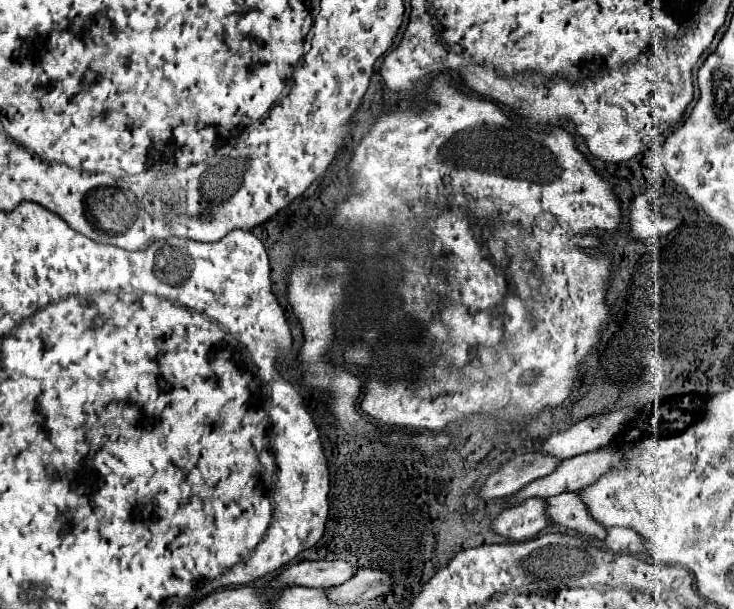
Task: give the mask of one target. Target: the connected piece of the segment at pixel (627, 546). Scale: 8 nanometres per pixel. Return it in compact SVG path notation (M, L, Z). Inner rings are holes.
M607 528L605 546L617 554L639 554L645 550L645 546L641 546L641 538L637 538L629 528Z

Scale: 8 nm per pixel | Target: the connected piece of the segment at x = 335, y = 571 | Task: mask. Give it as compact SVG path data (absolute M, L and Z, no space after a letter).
M317 560L317 562L297 562L277 574L277 580L285 586L305 586L305 588L329 588L347 582L357 572L345 560Z

